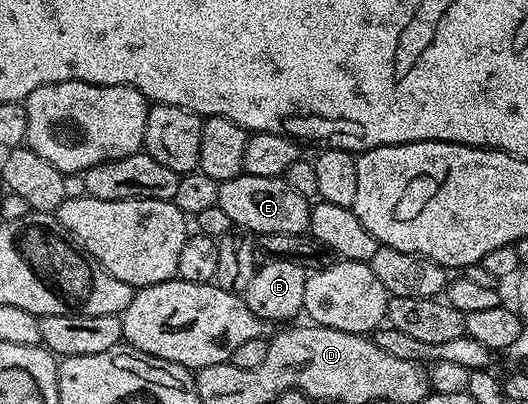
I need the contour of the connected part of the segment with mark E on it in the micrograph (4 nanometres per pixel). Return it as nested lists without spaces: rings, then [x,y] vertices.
[[[242,173],[236,175],[234,179],[217,184],[217,188],[219,197],[216,206],[223,209],[223,213],[227,213],[227,217],[231,217],[234,228],[240,229],[242,232],[254,231],[254,236],[260,237],[263,235],[303,235],[309,230],[310,200],[299,197],[299,193],[295,193],[295,189],[291,189],[291,185],[287,185],[284,178],[255,177]]]

